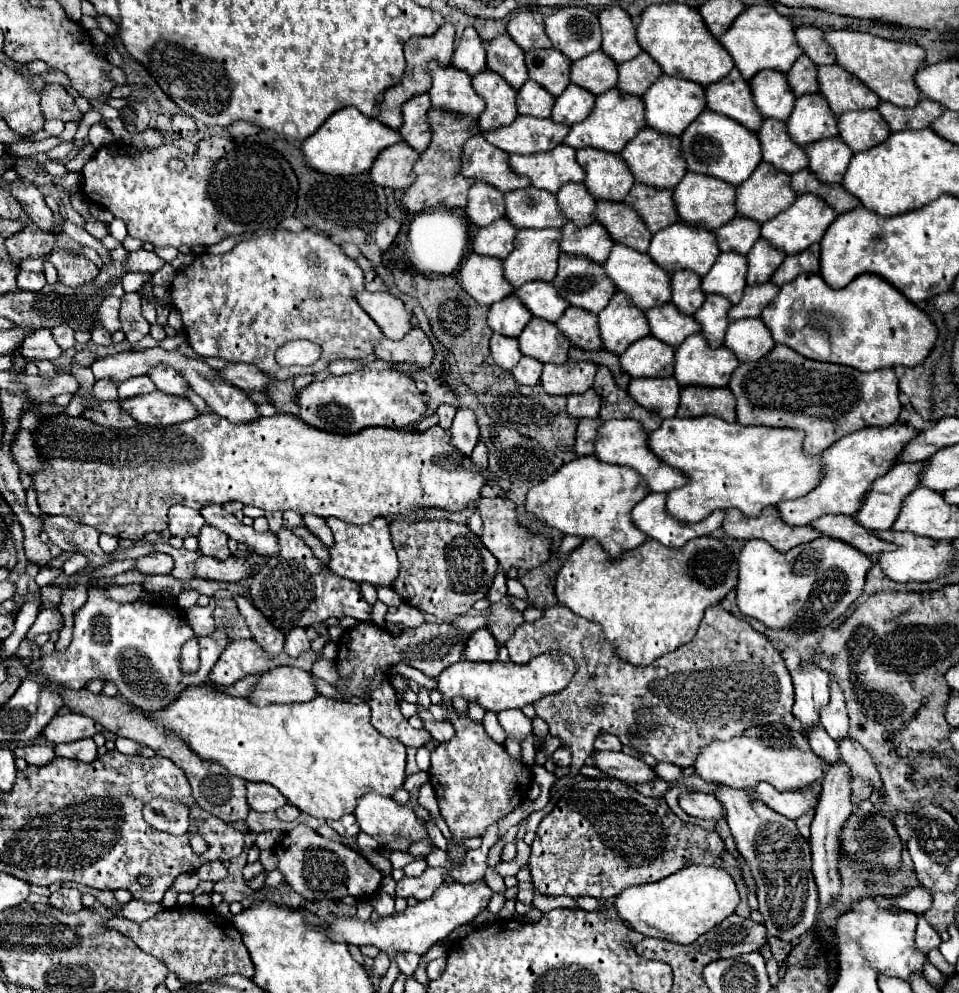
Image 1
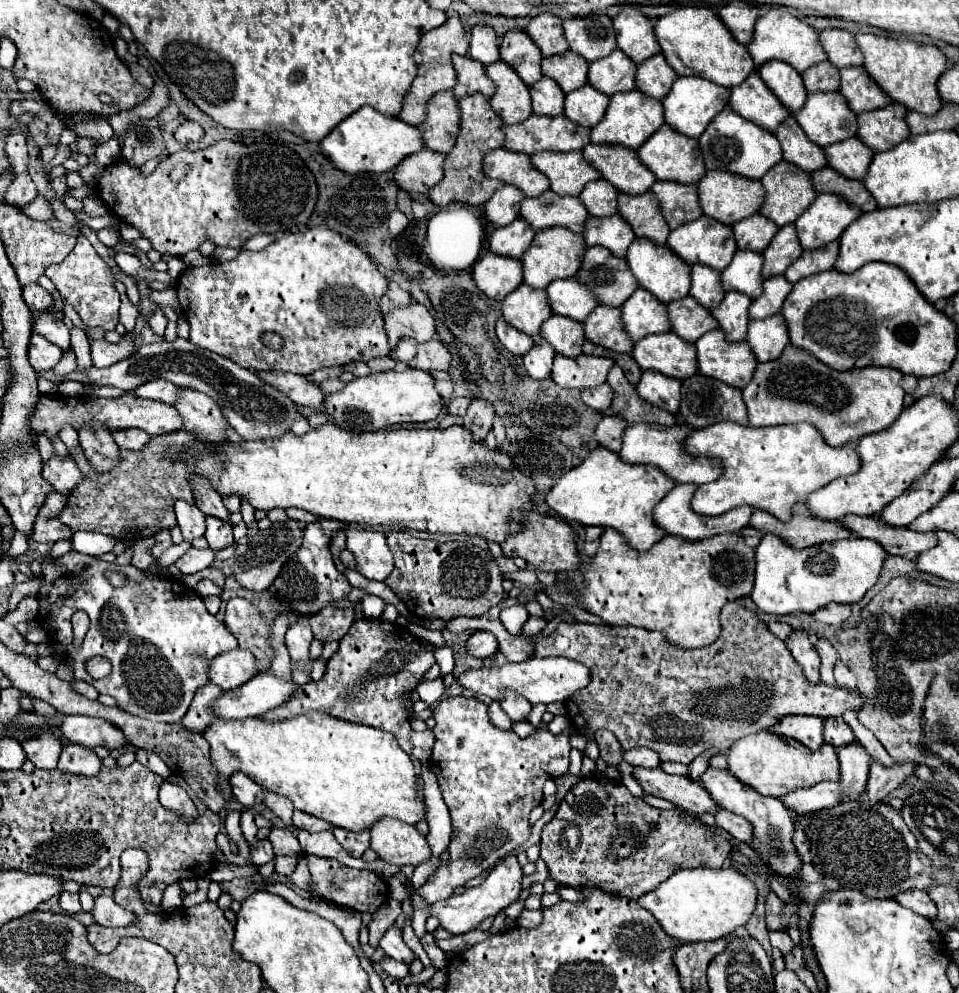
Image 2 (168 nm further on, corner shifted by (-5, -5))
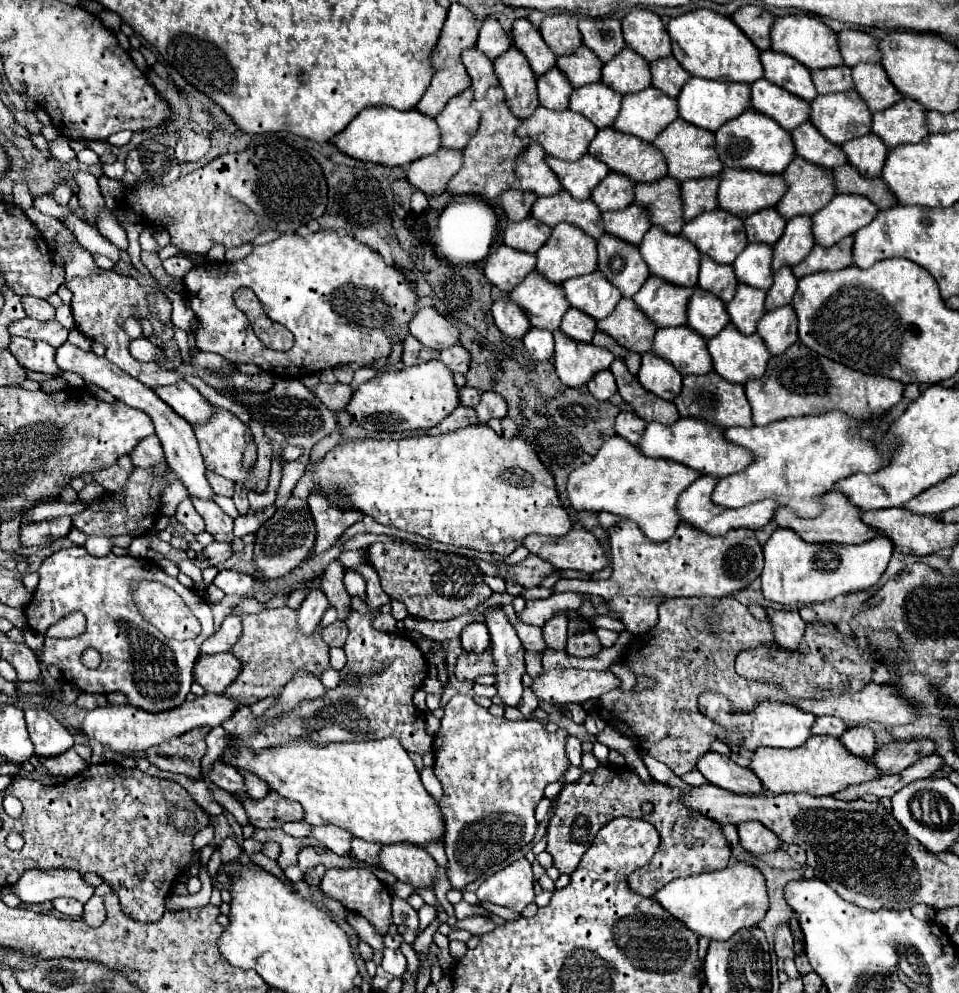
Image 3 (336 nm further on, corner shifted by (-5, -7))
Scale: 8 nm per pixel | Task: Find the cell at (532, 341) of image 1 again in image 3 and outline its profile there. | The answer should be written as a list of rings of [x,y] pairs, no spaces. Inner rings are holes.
[[[569,308],[561,320],[559,330],[575,342],[591,342],[595,334],[595,324],[597,322],[593,318],[585,316],[583,312],[577,312],[575,308]]]

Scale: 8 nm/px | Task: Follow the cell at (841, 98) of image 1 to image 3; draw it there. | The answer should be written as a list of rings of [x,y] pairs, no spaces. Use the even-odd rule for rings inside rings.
[[[879,64],[853,66],[853,84],[871,112],[885,110],[901,100],[901,94],[897,94],[895,86],[889,82],[885,70]]]

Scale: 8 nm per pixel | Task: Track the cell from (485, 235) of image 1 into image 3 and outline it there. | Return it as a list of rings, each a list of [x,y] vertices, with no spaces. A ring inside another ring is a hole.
[[[531,216],[521,222],[511,222],[503,232],[503,244],[521,252],[537,252],[549,238],[551,228],[533,220]]]

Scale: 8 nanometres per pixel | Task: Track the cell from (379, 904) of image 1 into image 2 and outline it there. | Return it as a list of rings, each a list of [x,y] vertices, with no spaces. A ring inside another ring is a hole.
[[[391,926],[389,932],[381,938],[379,948],[381,948],[387,956],[391,956],[391,958],[397,958],[397,960],[407,962],[407,964],[413,962],[413,952],[411,952],[409,946],[403,942],[401,932],[399,932],[395,926]]]

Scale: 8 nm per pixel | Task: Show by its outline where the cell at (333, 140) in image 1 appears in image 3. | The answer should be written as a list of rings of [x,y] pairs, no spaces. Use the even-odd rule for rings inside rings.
[[[369,106],[333,138],[333,144],[339,152],[361,162],[373,162],[387,168],[407,168],[417,158],[437,152],[441,146],[441,134],[437,132],[435,120],[419,114],[417,110],[401,112],[389,106]]]

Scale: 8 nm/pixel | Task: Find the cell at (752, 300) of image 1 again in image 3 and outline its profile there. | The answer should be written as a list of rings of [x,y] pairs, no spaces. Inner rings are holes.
[[[781,268],[781,272],[775,272],[773,286],[769,288],[767,298],[765,298],[765,312],[787,306],[795,294],[795,290],[797,290],[797,280],[795,280],[791,268]]]

